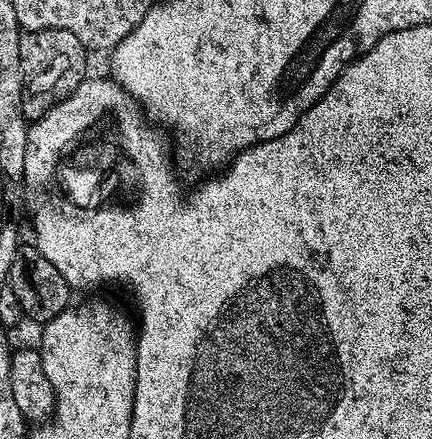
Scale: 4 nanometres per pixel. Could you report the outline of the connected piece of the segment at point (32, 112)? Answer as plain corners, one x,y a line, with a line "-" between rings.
46,29
32,33
24,32
19,50
21,51
21,75
23,76
23,116
28,119
44,117
58,101
64,101
69,97
71,92
88,76
89,51
81,43
81,39
73,35
73,31

